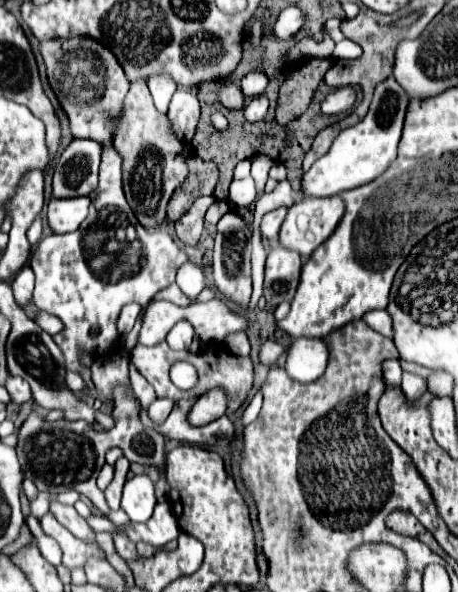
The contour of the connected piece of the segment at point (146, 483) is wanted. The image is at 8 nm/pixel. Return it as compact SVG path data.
M133 475L131 479L127 479L121 509L129 515L133 523L147 521L153 513L155 503L155 487L147 475Z

